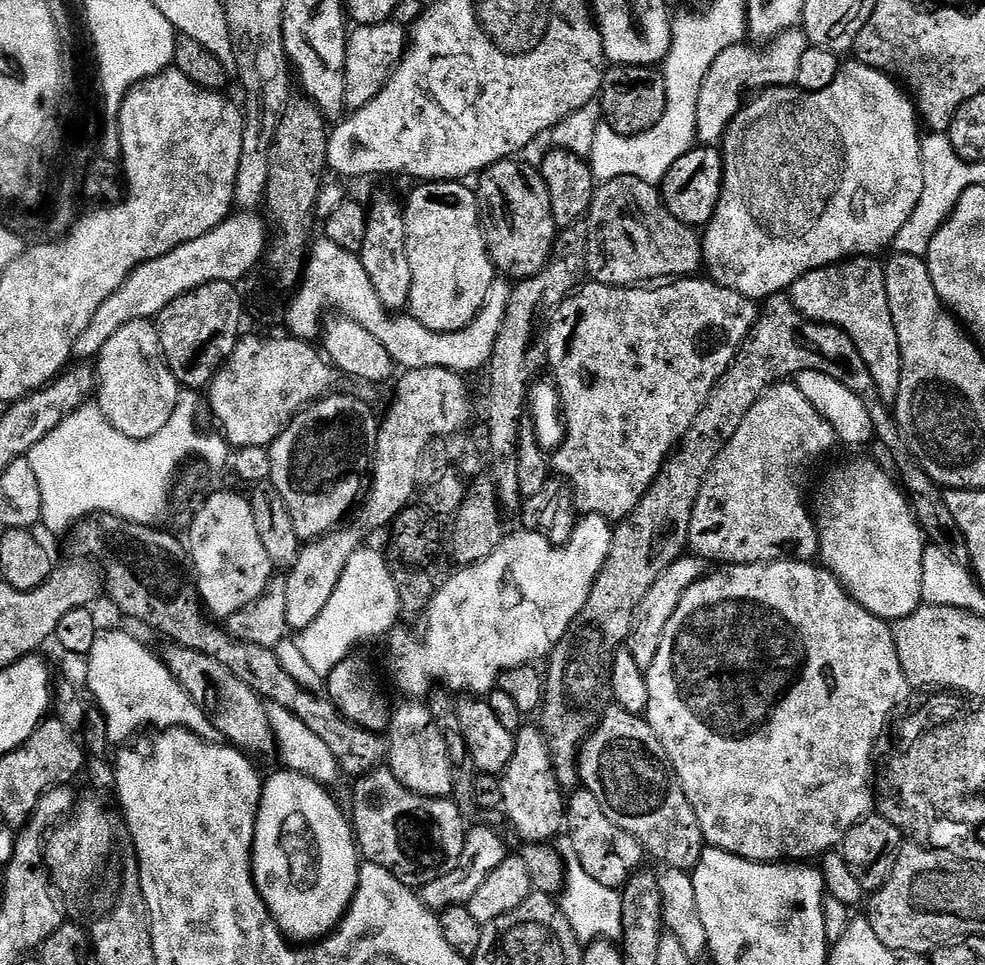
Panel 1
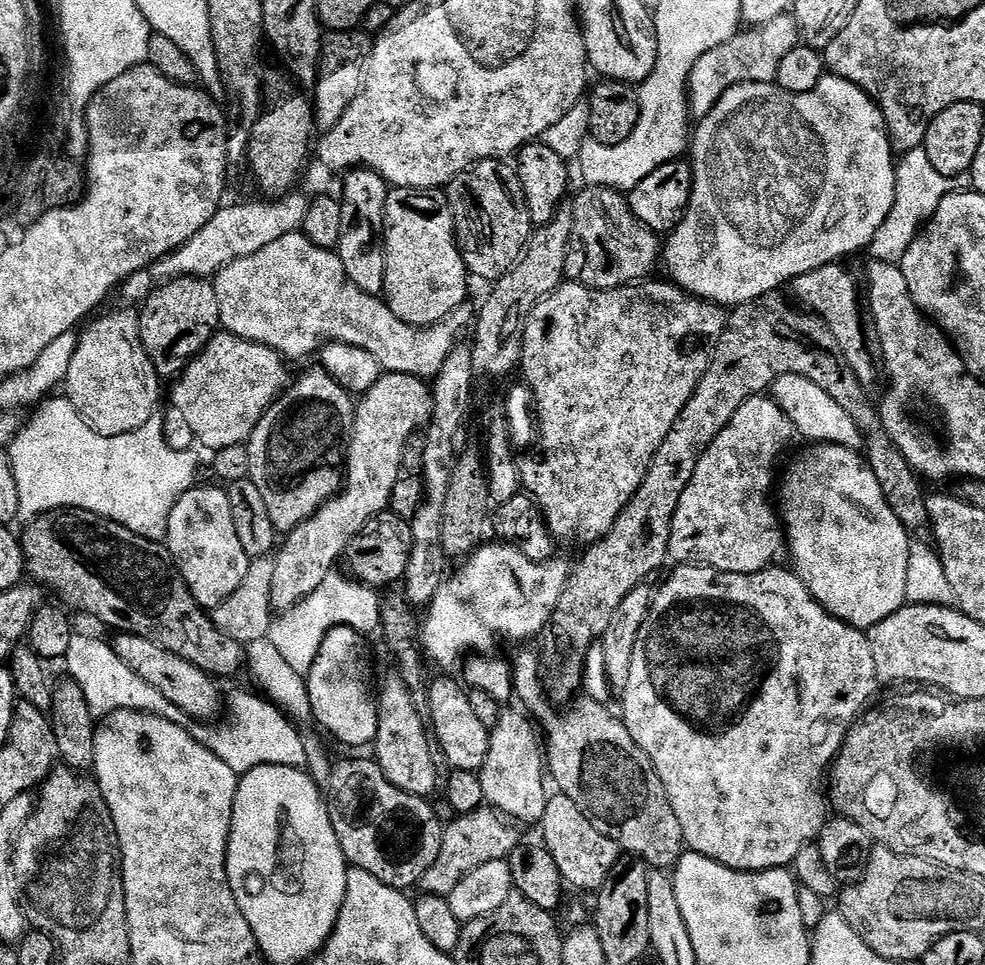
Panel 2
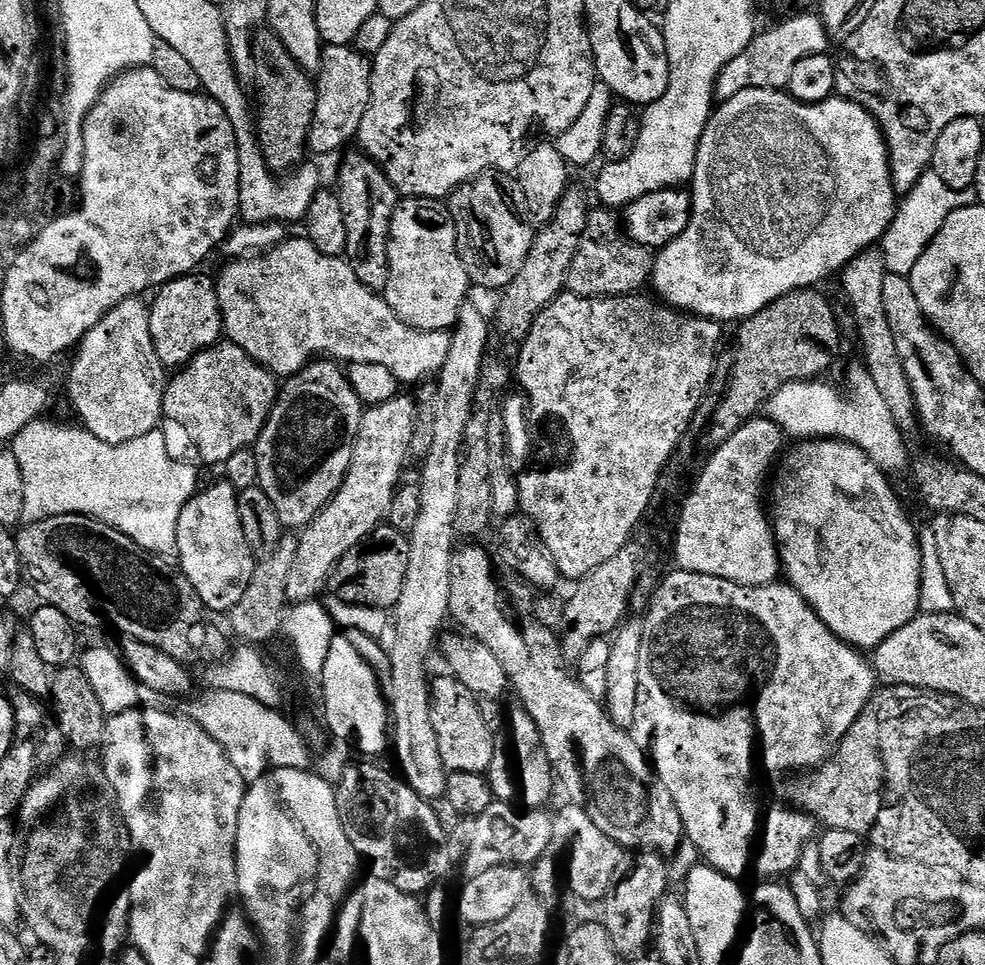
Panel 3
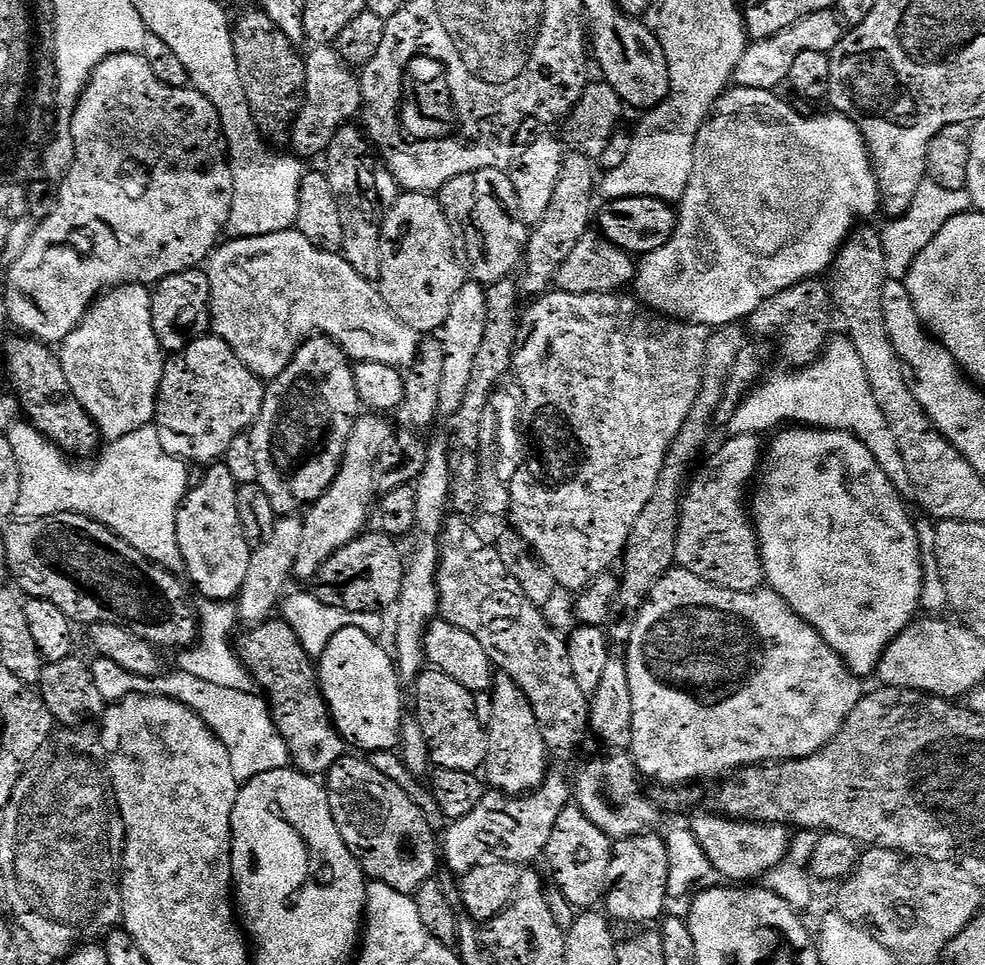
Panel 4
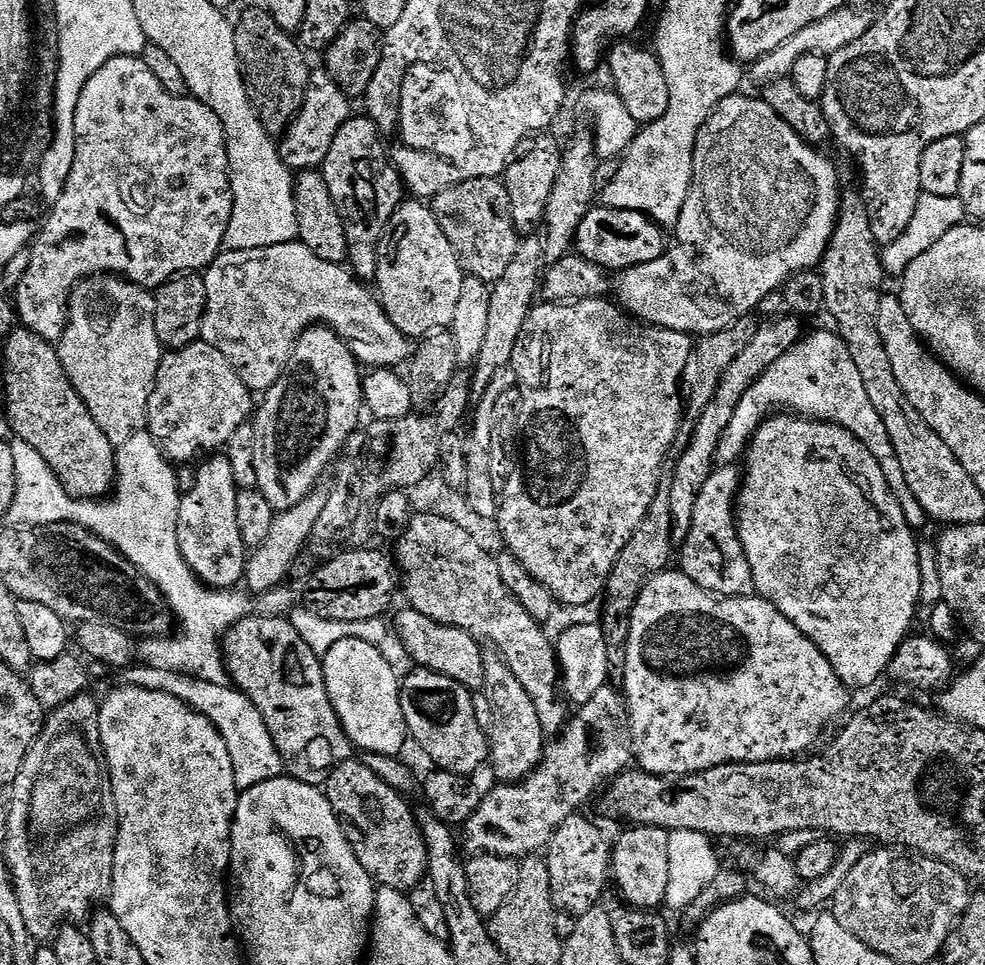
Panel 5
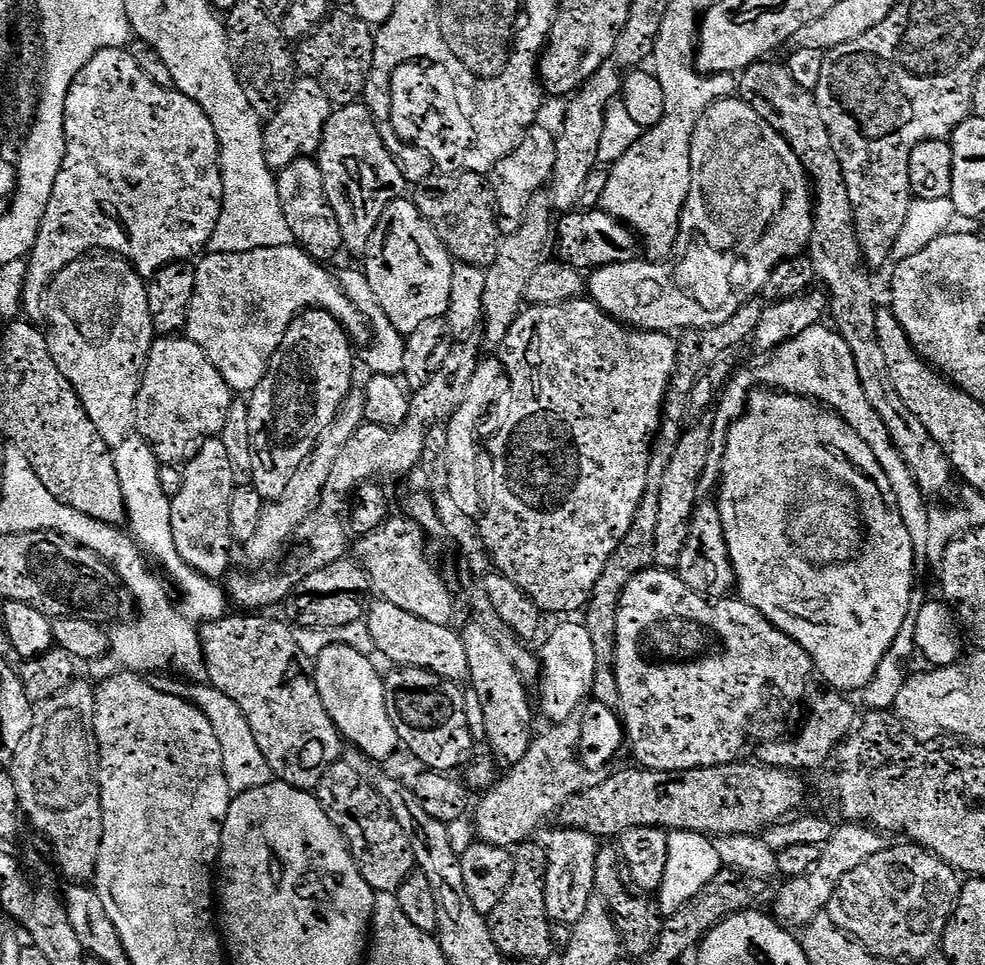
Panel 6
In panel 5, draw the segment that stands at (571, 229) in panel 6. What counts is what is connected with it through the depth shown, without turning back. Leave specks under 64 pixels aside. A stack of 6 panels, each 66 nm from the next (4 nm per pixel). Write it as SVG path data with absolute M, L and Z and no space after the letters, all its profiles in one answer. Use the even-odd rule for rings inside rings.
M593 206L577 226L574 252L575 255L586 258L605 270L623 270L638 264L654 262L666 251L664 236L665 229L644 212L635 212L629 208Z

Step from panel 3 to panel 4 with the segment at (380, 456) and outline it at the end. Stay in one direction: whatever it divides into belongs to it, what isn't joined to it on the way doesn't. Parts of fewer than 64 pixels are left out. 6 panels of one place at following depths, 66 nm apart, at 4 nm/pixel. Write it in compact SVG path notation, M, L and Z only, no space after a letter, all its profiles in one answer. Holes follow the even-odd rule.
M364 414L353 423L342 464L333 484L329 486L325 495L309 507L307 511L309 513L303 517L301 549L298 550L293 568L293 575L298 580L300 578L311 581L317 570L338 549L357 539L367 527L365 524L369 510L371 513L374 498L372 500L372 492L368 489L372 476L366 464L371 460L372 454L378 454L381 451L382 439L387 435L386 426L381 420L383 419L377 415Z

